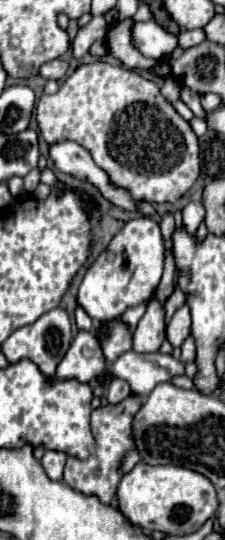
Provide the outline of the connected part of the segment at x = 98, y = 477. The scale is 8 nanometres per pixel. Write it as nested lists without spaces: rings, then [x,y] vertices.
[[[130,396],[126,400],[122,400],[116,406],[102,406],[98,410],[92,412],[92,434],[96,440],[96,450],[92,452],[90,458],[86,460],[78,460],[78,458],[68,458],[66,468],[64,468],[64,482],[88,496],[96,496],[102,504],[108,504],[112,500],[112,496],[116,494],[118,482],[120,482],[120,474],[118,474],[118,466],[122,462],[122,456],[134,448],[134,440],[132,440],[132,418],[138,412],[140,402],[136,396]]]

